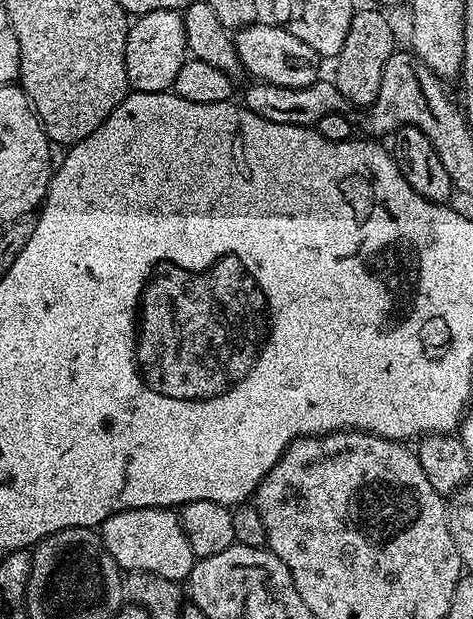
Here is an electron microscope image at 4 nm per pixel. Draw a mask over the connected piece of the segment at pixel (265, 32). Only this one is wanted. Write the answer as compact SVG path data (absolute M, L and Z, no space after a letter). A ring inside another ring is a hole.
M259 20L250 26L244 26L233 35L233 40L243 71L247 75L250 73L251 79L268 84L280 84L284 88L304 88L319 81L320 55L308 48L304 40L292 36L292 32L273 21Z

